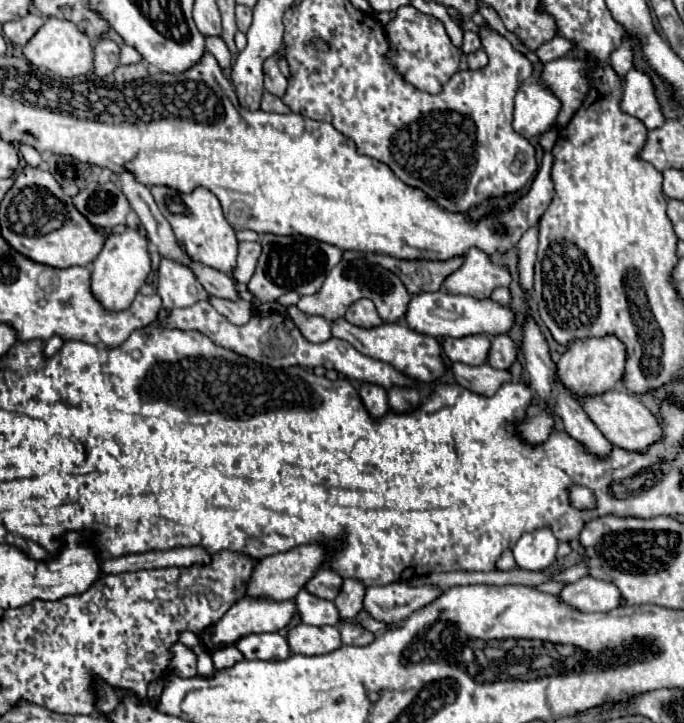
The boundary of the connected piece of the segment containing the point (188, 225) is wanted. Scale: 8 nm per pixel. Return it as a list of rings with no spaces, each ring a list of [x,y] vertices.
[[[153,186],[151,194],[161,214],[171,224],[177,244],[193,262],[211,266],[223,274],[231,274],[237,268],[237,252],[239,252],[237,234],[225,220],[221,212],[221,202],[209,190],[195,188],[191,194],[181,194],[167,186]]]

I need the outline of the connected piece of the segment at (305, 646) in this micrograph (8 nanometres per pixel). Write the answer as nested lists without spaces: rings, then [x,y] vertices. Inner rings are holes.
[[[299,624],[289,630],[287,640],[291,640],[291,650],[305,656],[321,656],[337,650],[341,646],[339,628],[335,626],[307,626]]]

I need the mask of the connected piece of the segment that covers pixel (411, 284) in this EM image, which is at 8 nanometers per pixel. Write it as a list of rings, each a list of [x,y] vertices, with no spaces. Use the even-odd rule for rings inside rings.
[[[369,254],[369,258],[395,272],[411,294],[441,290],[445,278],[465,262],[465,256],[453,256],[449,260],[399,260],[393,256]]]

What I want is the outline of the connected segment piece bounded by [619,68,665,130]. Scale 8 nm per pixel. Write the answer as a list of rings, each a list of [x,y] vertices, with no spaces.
[[[631,68],[625,76],[623,96],[619,106],[625,114],[639,118],[647,130],[655,130],[665,124],[665,118],[655,100],[651,78],[635,68]]]

